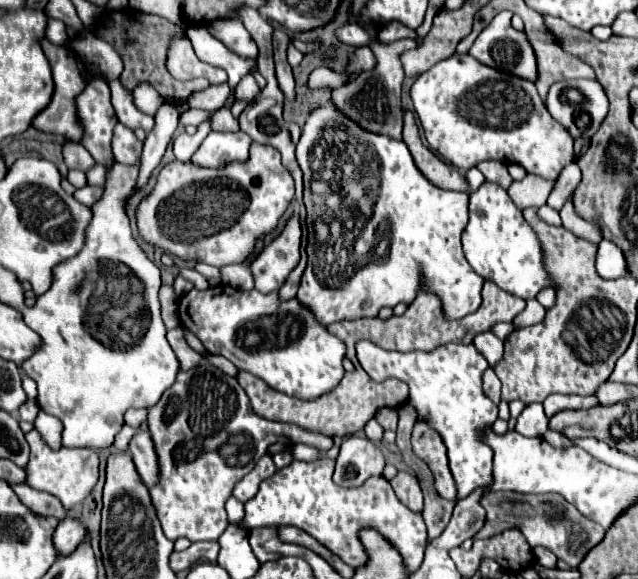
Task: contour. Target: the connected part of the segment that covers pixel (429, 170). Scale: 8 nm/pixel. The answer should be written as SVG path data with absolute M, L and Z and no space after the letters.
M406 110L404 114L404 142L408 144L416 166L430 182L466 182L464 176L456 168L444 164L432 150L428 150L422 144L414 112L410 110Z

